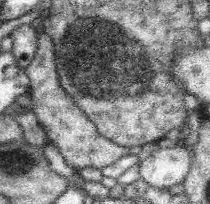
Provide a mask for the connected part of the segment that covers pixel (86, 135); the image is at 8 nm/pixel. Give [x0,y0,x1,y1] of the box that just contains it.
[26,21,130,169]

